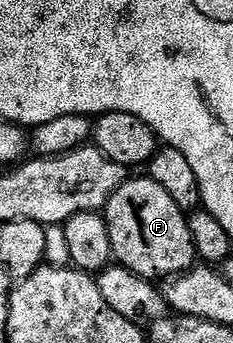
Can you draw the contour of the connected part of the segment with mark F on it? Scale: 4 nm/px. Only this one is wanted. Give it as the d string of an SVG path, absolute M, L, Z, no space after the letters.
M142 174L139 180L127 178L107 202L104 215L108 226L108 238L112 238L114 260L121 267L132 270L137 276L151 282L158 282L161 276L173 278L195 267L198 251L192 242L192 230L187 213L182 212L180 206L176 206L171 196L161 186L156 186L156 182L151 180L149 175Z

